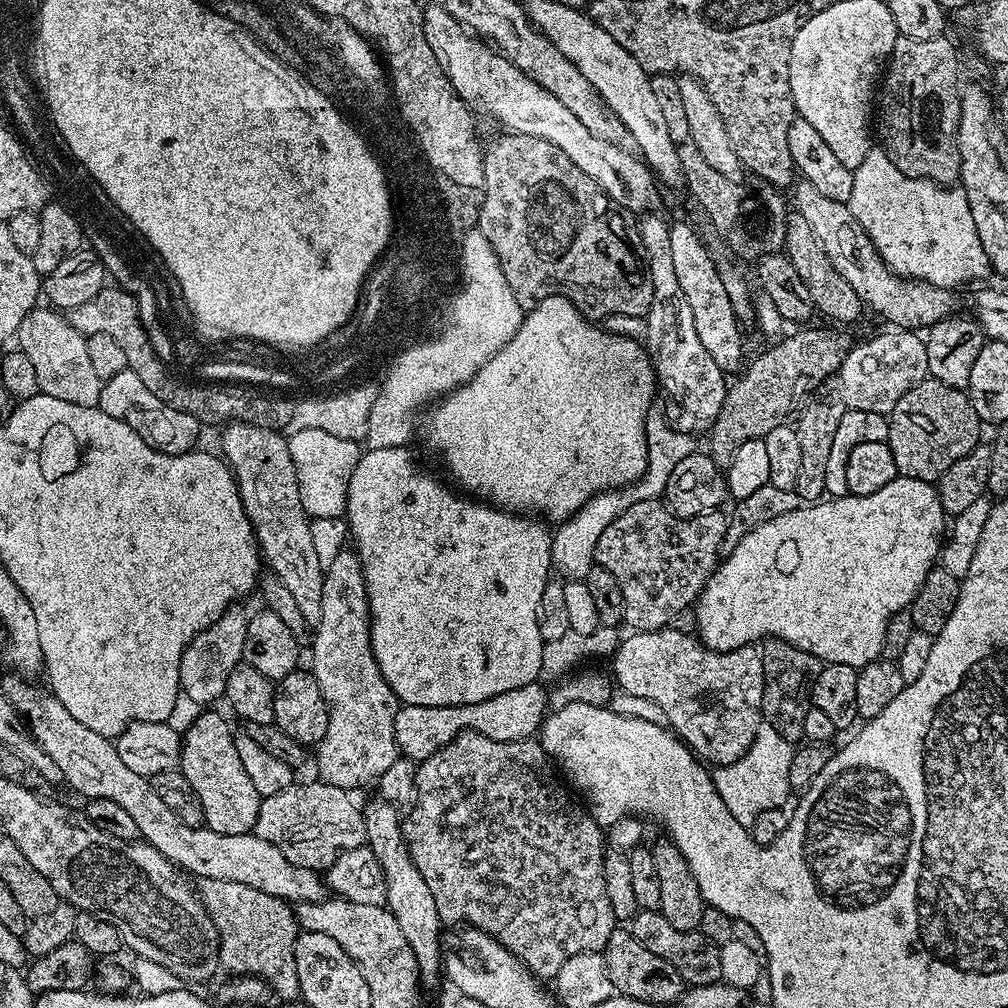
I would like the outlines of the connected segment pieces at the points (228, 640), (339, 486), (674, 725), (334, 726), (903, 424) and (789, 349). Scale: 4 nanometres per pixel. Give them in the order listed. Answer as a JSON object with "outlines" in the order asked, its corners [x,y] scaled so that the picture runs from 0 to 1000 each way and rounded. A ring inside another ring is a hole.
{"outlines":[[[[238,601],[226,603],[204,625],[200,625],[190,634],[181,649],[179,658],[179,686],[182,693],[191,694],[198,700],[210,700],[215,693],[221,691],[224,685],[224,673],[228,673],[228,665],[236,661],[242,653],[244,641],[244,621],[247,608],[241,607]]],[[[296,427],[289,430],[285,438],[294,463],[296,490],[307,513],[310,516],[340,513],[345,507],[347,470],[351,470],[351,462],[355,462],[358,441],[351,437],[323,431],[323,427]]],[[[670,621],[647,627],[628,626],[626,630],[624,635],[614,636],[614,643],[605,655],[606,670],[614,686],[645,692],[657,700],[666,725],[695,755],[713,760],[736,752],[756,717],[758,670],[753,642],[709,647],[686,626]]],[[[352,547],[337,548],[335,554],[331,554],[331,558],[327,558],[327,562],[322,563],[319,577],[319,613],[312,621],[312,627],[313,632],[310,635],[308,666],[315,677],[319,692],[325,701],[323,728],[312,742],[313,762],[317,765],[316,773],[320,777],[346,784],[357,782],[360,778],[368,779],[386,764],[397,750],[397,741],[391,732],[391,712],[399,699],[393,693],[391,685],[387,685],[383,673],[379,673],[379,665],[375,665],[375,657],[369,648],[363,577]]],[[[918,375],[907,387],[899,387],[891,395],[891,403],[881,413],[883,450],[887,450],[887,462],[894,472],[928,478],[933,475],[950,454],[962,450],[973,439],[974,419],[966,411],[959,388],[935,379]]],[[[806,323],[795,324],[775,341],[748,354],[746,362],[744,357],[741,364],[727,376],[731,377],[722,381],[722,390],[712,415],[705,423],[706,434],[701,441],[710,460],[721,462],[728,454],[728,446],[732,446],[732,442],[745,437],[757,437],[760,431],[764,431],[764,427],[772,427],[772,423],[789,422],[794,416],[794,408],[802,402],[812,382],[832,370],[839,351],[847,343],[847,337],[837,330],[840,328],[829,323],[802,324]]]]}

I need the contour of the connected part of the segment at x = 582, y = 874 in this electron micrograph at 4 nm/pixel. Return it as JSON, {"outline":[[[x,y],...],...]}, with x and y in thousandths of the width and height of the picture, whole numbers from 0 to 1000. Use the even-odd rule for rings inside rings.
{"outline":[[[459,725],[455,726],[445,738],[427,748],[427,752],[416,755],[412,761],[412,795],[404,807],[406,810],[402,809],[399,813],[401,834],[405,836],[411,859],[415,859],[415,867],[423,871],[427,887],[431,887],[431,899],[435,899],[438,918],[456,917],[455,919],[472,921],[475,925],[486,927],[495,937],[502,938],[502,942],[506,942],[510,950],[517,952],[528,963],[529,968],[540,974],[551,970],[554,962],[558,962],[558,954],[562,954],[562,950],[569,950],[569,946],[598,945],[605,927],[613,921],[609,903],[605,903],[605,890],[601,888],[601,871],[597,867],[601,829],[595,818],[581,815],[576,799],[570,793],[567,795],[563,791],[564,783],[558,777],[549,755],[540,746],[535,733],[490,736],[490,732],[482,732],[473,726]]]}

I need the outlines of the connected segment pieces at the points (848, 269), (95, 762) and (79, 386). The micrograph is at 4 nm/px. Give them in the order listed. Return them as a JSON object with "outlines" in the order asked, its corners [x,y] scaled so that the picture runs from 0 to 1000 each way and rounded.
{"outlines":[[[[797,177],[789,180],[789,190],[789,209],[800,216],[800,220],[804,220],[804,228],[808,228],[812,240],[815,240],[819,256],[823,256],[823,260],[827,260],[827,268],[831,268],[831,272],[835,272],[835,276],[843,280],[847,292],[851,292],[858,307],[866,306],[871,313],[885,320],[882,322],[893,327],[920,327],[949,309],[949,291],[945,287],[932,286],[926,282],[890,274],[869,251],[867,240],[847,216],[845,207],[840,202],[827,200],[827,196],[819,196],[819,192],[810,188]]],[[[41,683],[22,684],[14,690],[14,701],[26,716],[28,713],[36,737],[54,752],[58,764],[62,764],[66,781],[80,786],[87,794],[109,792],[109,796],[117,796],[117,800],[137,815],[142,836],[153,839],[169,856],[184,866],[191,865],[198,873],[220,871],[224,875],[244,875],[244,879],[252,879],[252,883],[260,883],[260,887],[294,897],[322,892],[323,877],[318,866],[313,861],[292,859],[276,839],[253,827],[216,827],[205,819],[186,817],[172,802],[165,800],[162,789],[148,771],[129,764],[129,760],[121,756],[108,731],[93,728],[89,720],[81,720],[81,716],[77,716],[77,712],[73,712],[56,690]]],[[[51,304],[32,306],[22,315],[14,334],[19,348],[30,355],[34,362],[34,372],[43,392],[50,395],[62,395],[62,399],[73,399],[73,403],[96,404],[99,399],[99,382],[101,378],[93,371],[89,359],[89,350],[85,348],[85,334],[67,318],[63,309]]]]}

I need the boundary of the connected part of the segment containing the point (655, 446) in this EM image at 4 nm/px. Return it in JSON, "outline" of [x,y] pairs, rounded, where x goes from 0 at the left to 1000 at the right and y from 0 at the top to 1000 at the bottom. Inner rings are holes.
{"outline":[[[649,411],[643,413],[643,466],[637,470],[637,474],[631,477],[629,482],[593,488],[579,499],[568,511],[555,521],[556,525],[548,528],[548,562],[561,576],[578,575],[583,572],[591,554],[593,533],[597,526],[613,514],[629,498],[634,496],[649,496],[658,493],[661,478],[665,478],[665,469],[677,454],[681,454],[688,446],[688,434],[674,424],[666,425],[655,413]]]}

